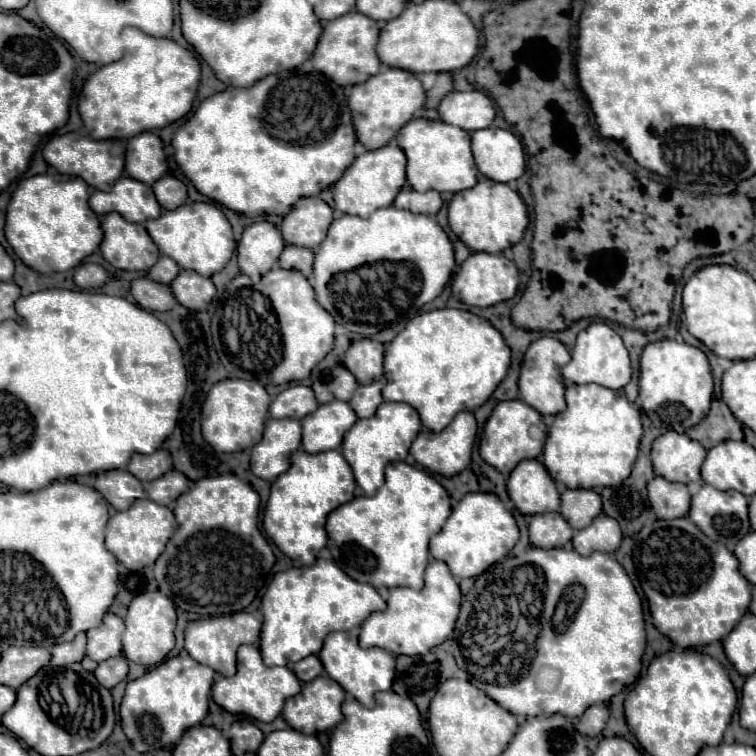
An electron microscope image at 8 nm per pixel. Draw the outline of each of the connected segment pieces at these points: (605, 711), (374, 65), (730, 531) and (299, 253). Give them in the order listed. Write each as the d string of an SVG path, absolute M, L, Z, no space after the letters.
M605 704L591 706L579 720L573 720L575 728L587 736L599 736L609 718L609 708Z
M347 12L335 20L329 20L323 26L323 34L311 58L313 66L341 86L361 84L381 68L381 62L375 56L377 38L379 38L379 24L375 20L363 16L361 12Z
M705 484L691 500L691 512L689 518L699 526L699 530L705 536L711 536L711 540L727 546L727 548L735 548L735 544L751 530L749 526L749 518L747 518L747 498L741 492L735 490L727 490L721 492L709 484Z
M285 246L279 256L279 266L287 270L299 270L303 276L309 276L313 272L313 252L309 248Z

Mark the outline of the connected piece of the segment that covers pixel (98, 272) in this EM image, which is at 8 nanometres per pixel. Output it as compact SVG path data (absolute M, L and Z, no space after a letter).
M81 264L75 270L75 284L81 290L99 290L107 280L107 272L99 264Z

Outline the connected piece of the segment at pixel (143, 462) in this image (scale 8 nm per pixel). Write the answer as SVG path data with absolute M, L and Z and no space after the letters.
M163 448L149 454L149 456L135 454L135 456L131 456L131 462L129 462L129 472L143 482L145 480L155 480L155 478L163 476L165 472L169 472L171 468L173 468L173 458Z

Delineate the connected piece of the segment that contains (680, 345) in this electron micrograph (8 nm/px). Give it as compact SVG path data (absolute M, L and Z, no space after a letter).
M659 340L645 346L641 354L641 374L639 374L639 400L641 408L655 410L663 424L675 432L685 432L687 428L701 422L711 406L713 398L713 376L707 356L685 342Z

